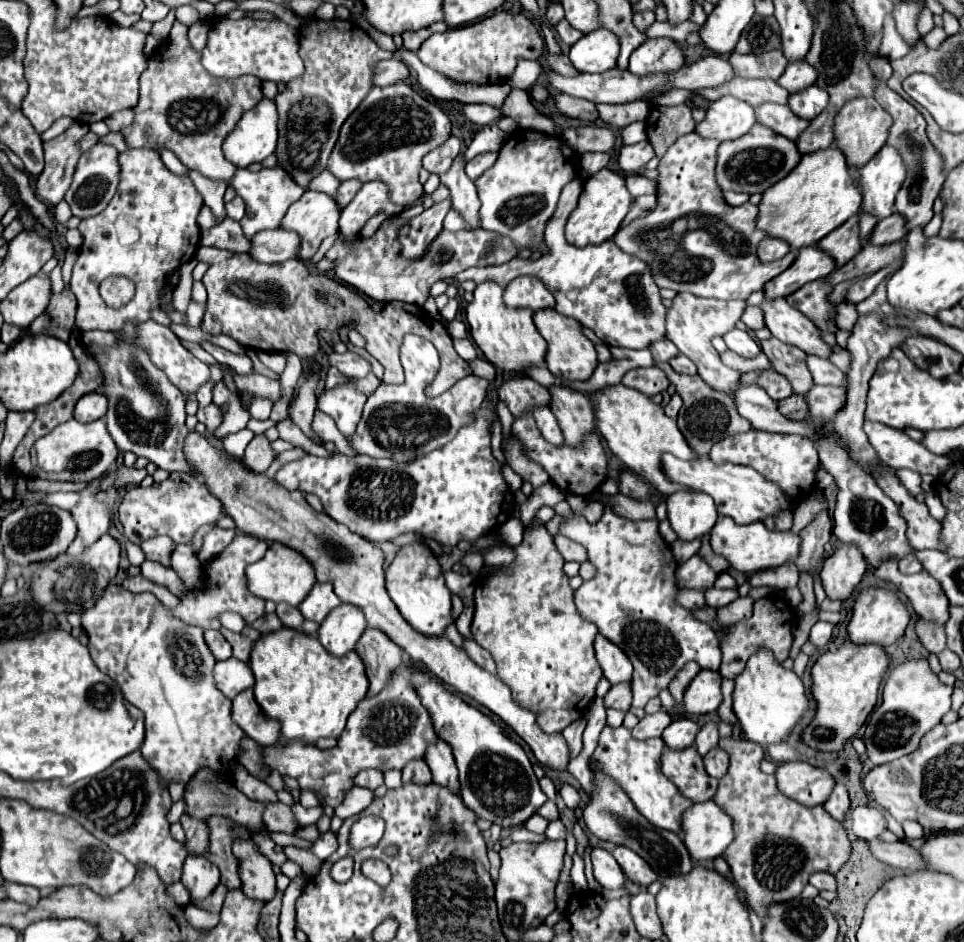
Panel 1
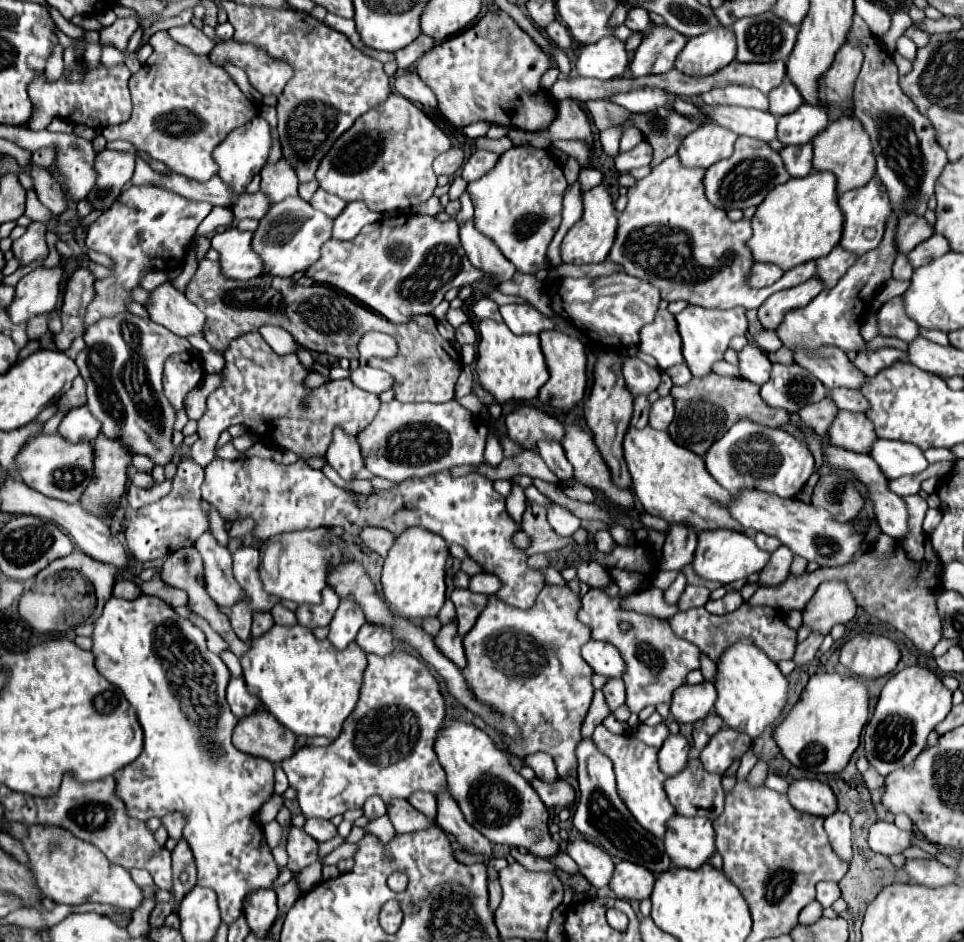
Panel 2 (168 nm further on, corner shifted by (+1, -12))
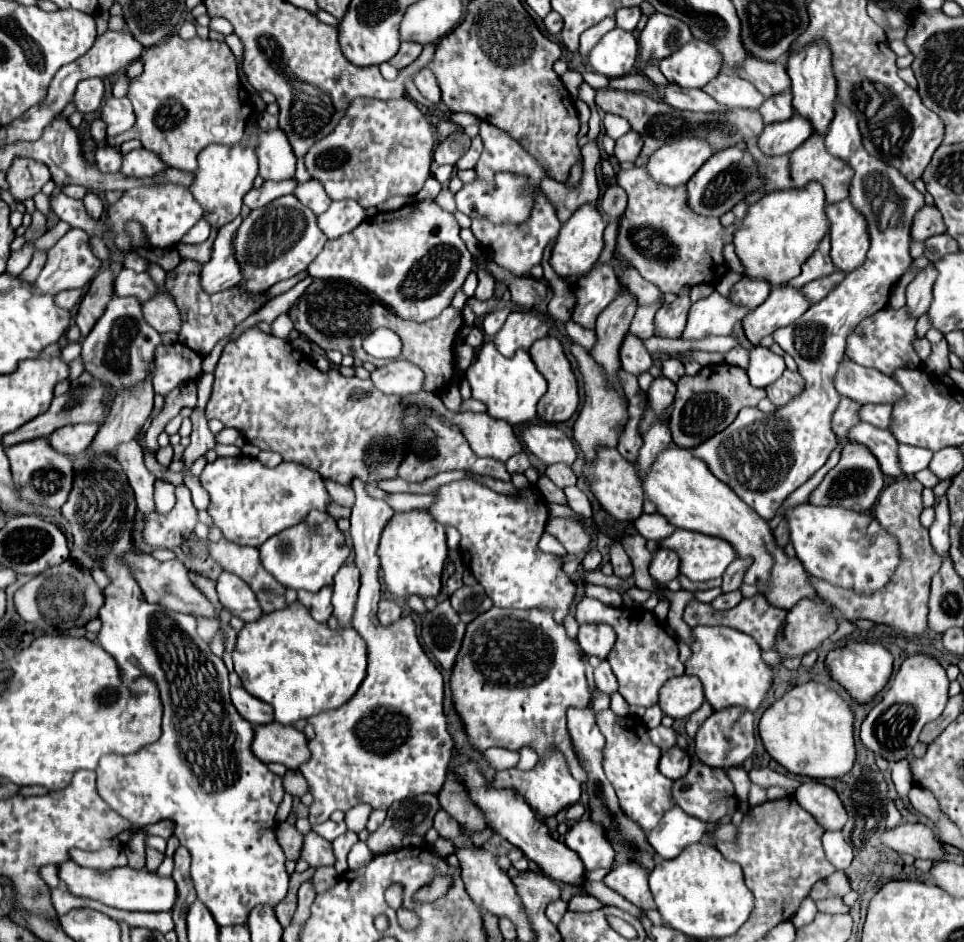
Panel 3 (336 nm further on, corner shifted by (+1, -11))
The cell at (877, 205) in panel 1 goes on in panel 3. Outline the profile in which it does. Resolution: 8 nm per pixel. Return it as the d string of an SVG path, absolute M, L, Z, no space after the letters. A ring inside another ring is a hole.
M849 201L827 205L829 233L831 233L831 259L835 269L851 273L865 261L869 249L869 235L865 231L865 219L849 205Z

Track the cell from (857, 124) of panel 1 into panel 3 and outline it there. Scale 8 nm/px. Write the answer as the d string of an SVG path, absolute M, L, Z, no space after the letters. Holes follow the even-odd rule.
M813 133L801 147L789 155L789 169L793 187L805 187L811 181L817 181L825 189L827 203L839 203L847 199L849 179L853 177L851 167L833 159L825 151L825 137Z

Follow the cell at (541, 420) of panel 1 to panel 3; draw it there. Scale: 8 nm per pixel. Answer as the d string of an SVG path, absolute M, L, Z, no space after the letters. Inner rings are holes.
M555 463L553 467L547 467L547 477L557 485L557 487L569 487L577 483L577 475L573 473L573 469L565 463Z

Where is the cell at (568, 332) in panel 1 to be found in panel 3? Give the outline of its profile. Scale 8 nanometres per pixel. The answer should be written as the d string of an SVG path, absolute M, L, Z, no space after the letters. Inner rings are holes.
M547 335L545 339L539 339L537 343L533 343L533 347L529 349L529 355L531 355L537 371L545 377L545 381L549 385L547 393L541 397L541 401L537 405L537 415L545 423L563 423L563 421L567 421L577 411L579 393L577 393L577 379L571 371L571 363L567 361L567 357L561 349L561 343L553 335Z

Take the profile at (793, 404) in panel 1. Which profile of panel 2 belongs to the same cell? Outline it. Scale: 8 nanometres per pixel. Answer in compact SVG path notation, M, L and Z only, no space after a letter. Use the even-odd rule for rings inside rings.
M823 398L821 402L807 404L805 408L797 410L797 416L813 432L825 432L827 434L827 428L833 420L833 412L837 412L837 406L829 398Z

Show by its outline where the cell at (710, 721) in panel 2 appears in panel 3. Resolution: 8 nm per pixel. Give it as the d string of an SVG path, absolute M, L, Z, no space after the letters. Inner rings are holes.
M705 701L697 711L693 711L691 715L689 715L689 719L687 719L687 725L685 725L685 731L687 731L687 735L689 737L695 737L695 733L697 733L697 727L711 715L711 711L713 711L713 707Z

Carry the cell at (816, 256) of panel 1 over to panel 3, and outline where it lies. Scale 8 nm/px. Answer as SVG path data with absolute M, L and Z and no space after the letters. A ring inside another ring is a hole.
M775 287L757 309L745 315L743 333L751 345L759 345L765 335L773 335L775 329L791 325L809 307L811 303L803 297L799 289Z

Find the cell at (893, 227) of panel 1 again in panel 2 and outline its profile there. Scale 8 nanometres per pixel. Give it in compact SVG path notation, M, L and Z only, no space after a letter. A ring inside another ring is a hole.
M901 216L895 228L895 248L899 254L913 250L917 244L931 238L933 228L927 224L925 218L919 216Z

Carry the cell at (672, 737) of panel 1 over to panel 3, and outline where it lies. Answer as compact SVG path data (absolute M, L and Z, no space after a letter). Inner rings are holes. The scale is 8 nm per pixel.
M673 747L673 749L669 749L669 751L663 751L657 769L659 769L665 777L669 777L669 779L675 781L675 779L681 779L683 775L687 775L689 765L691 765L691 761L689 761L687 753L681 751L679 747Z

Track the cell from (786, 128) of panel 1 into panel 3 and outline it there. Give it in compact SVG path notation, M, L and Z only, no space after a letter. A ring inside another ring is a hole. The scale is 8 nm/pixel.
M673 83L667 85L655 85L663 101L675 109L683 111L727 111L727 107L721 107L715 99L709 99L709 95L701 89L681 89Z

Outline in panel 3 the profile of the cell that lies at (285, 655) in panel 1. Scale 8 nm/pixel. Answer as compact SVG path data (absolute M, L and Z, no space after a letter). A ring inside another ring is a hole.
M295 601L283 611L263 613L257 621L245 623L237 633L233 663L243 689L269 703L275 709L275 721L293 725L299 719L337 709L355 695L365 679L367 643L353 627L329 629L327 623L317 623Z

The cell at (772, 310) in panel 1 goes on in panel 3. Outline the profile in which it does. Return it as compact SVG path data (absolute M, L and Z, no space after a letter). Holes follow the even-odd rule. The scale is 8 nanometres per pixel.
M849 359L841 361L841 367L835 375L835 387L839 395L849 397L861 405L895 403L903 397L901 385L893 377L883 375L871 367L857 365Z

